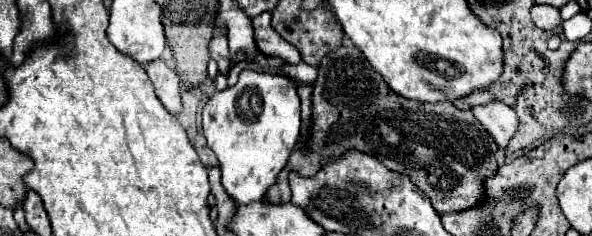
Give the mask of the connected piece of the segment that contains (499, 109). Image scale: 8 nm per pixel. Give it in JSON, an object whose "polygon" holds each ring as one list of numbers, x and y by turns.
{"polygon":[[498,100,492,104,474,106,472,112,478,118,478,122,482,122,482,126,492,134,498,148,504,150,504,146,508,146,508,142,514,138,520,124,516,112,508,104]]}

